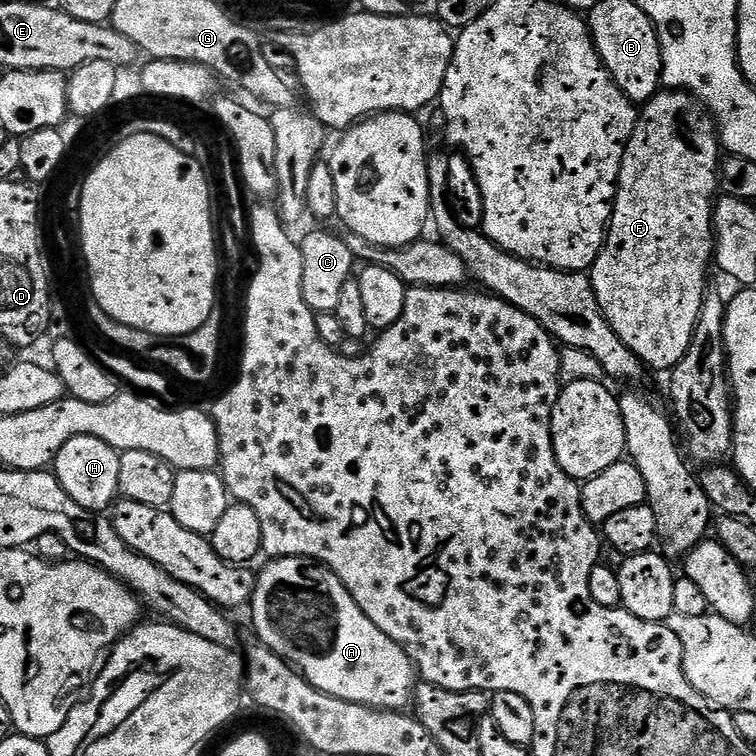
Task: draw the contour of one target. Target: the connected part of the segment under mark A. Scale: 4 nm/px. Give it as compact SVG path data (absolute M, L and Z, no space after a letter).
M281 556L269 559L267 563L264 569L259 569L250 601L252 624L256 627L255 639L287 660L320 692L385 712L407 709L407 704L409 707L413 703L414 685L418 680L412 659L398 642L386 638L386 634L382 634L382 630L362 614L340 579L326 565L307 560L304 556Z

